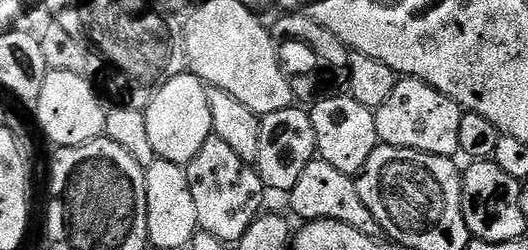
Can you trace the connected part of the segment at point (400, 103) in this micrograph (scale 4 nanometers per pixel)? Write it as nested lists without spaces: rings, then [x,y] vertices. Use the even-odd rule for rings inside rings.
[[[412,77],[396,80],[393,95],[389,95],[389,99],[385,99],[385,103],[381,103],[381,107],[374,110],[377,135],[382,144],[449,158],[454,158],[459,153],[461,119],[464,112],[460,105],[453,103],[453,99],[449,99],[445,95],[441,95],[441,91],[429,87],[429,83]]]

